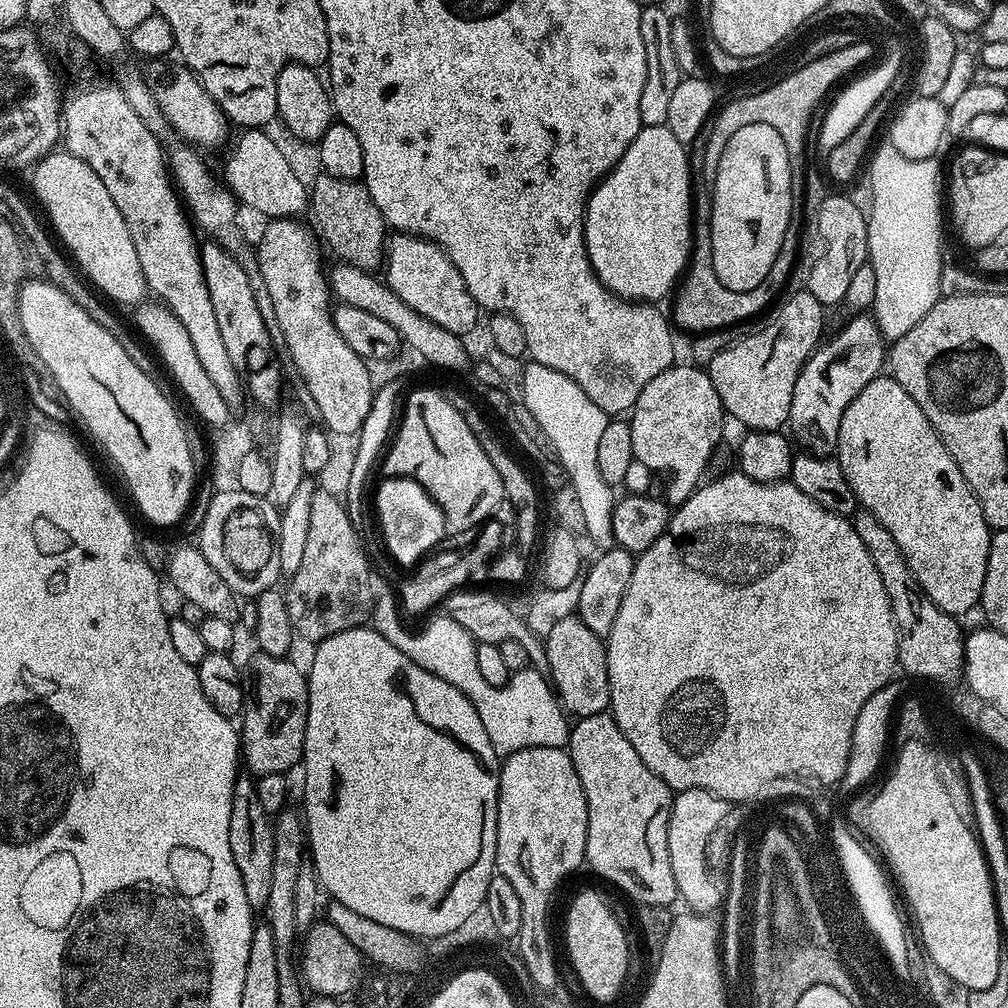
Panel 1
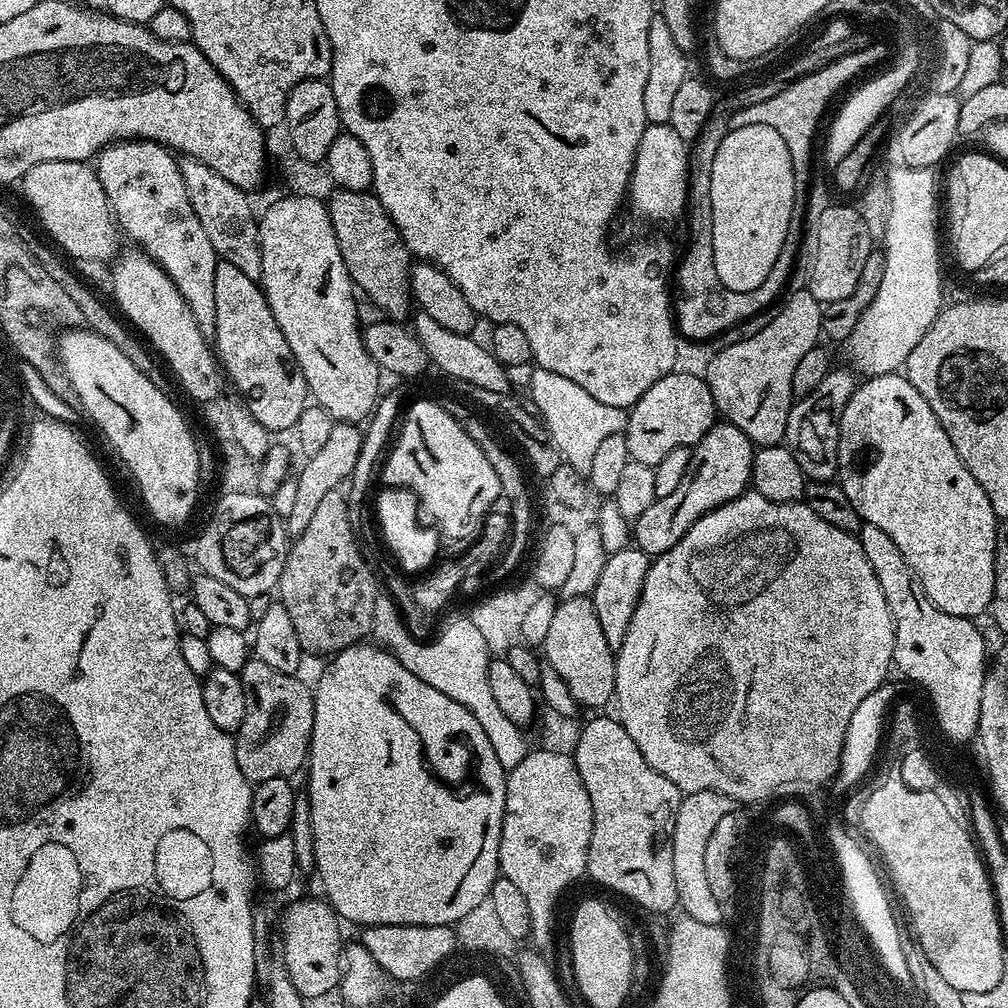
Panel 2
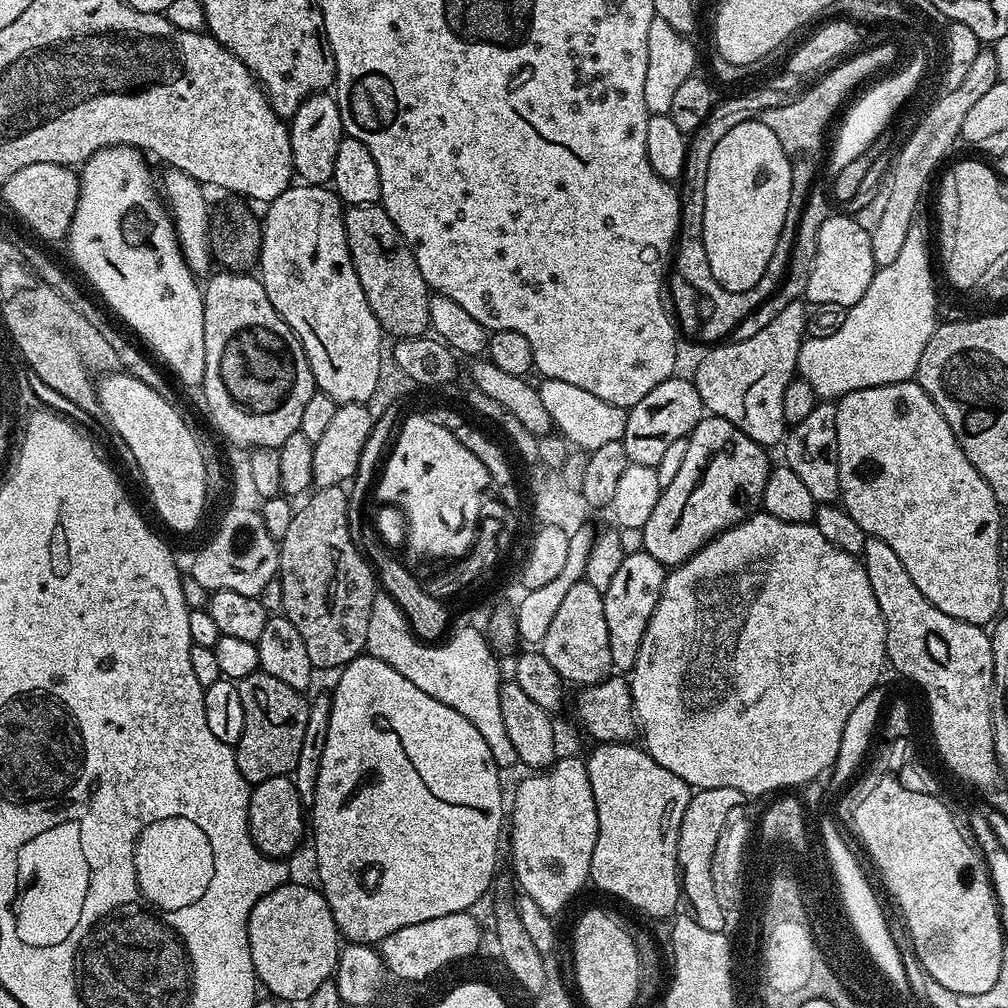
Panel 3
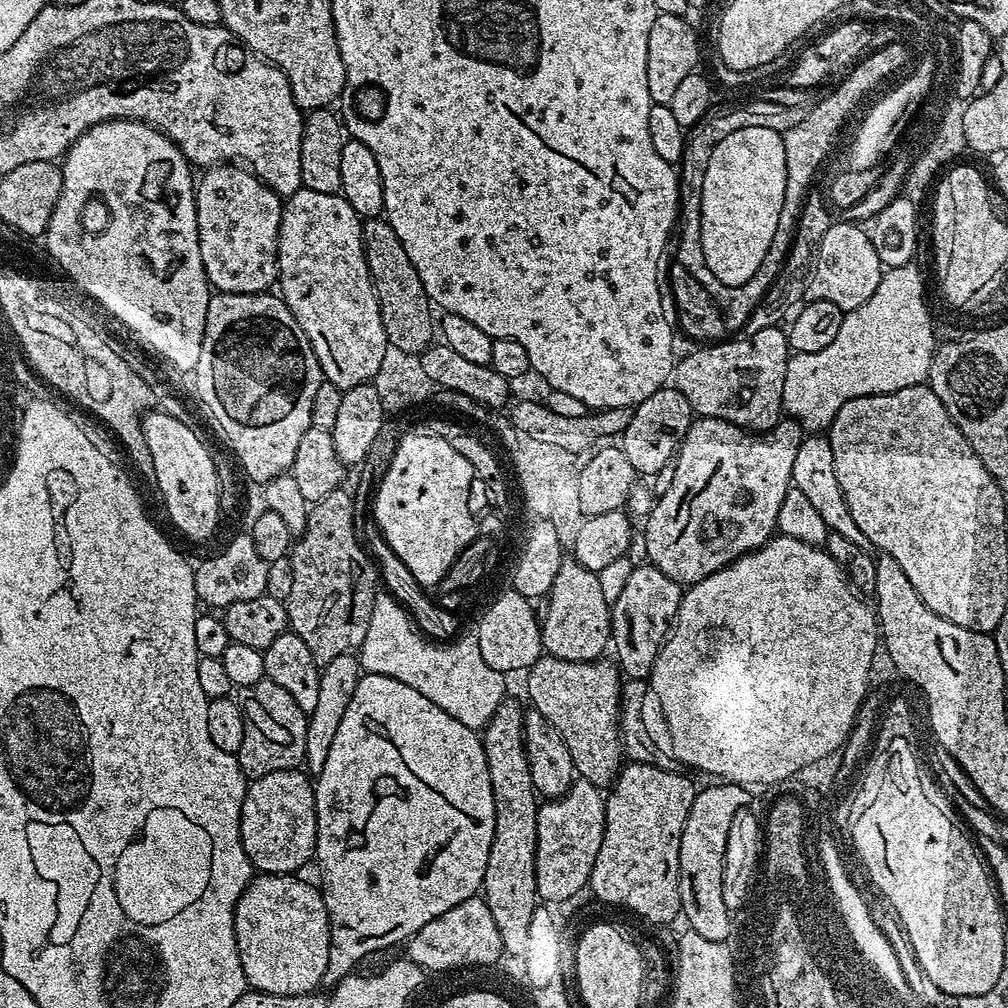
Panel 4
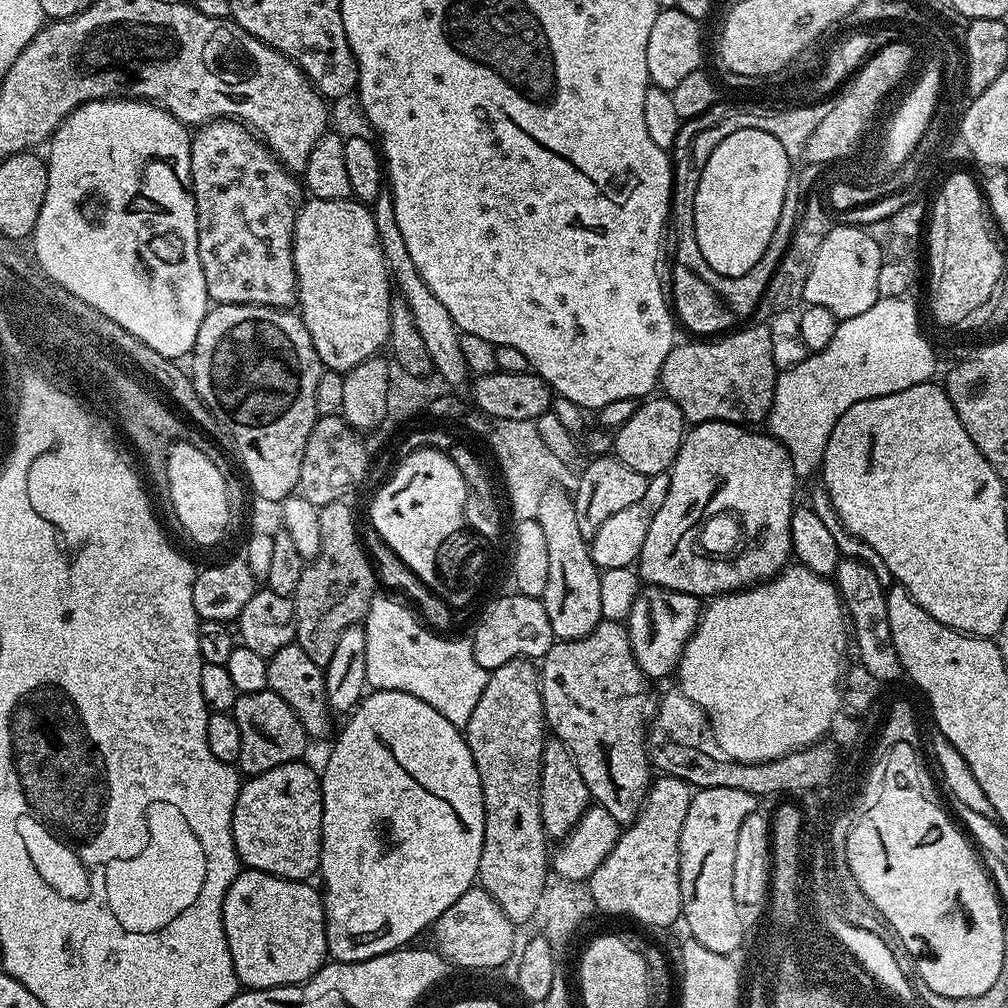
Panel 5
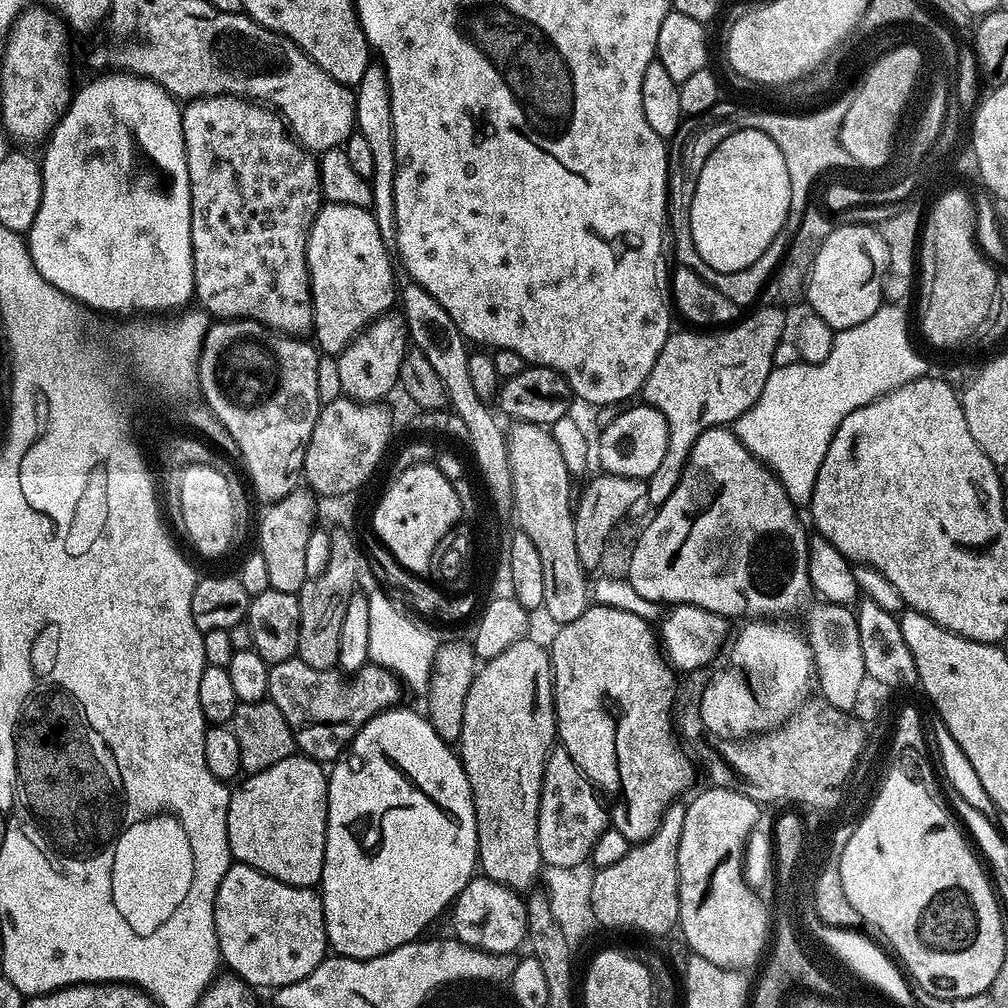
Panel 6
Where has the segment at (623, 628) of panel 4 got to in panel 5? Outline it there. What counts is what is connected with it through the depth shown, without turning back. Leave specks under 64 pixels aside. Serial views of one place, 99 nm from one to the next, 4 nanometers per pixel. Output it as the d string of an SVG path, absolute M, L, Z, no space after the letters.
M651 586L638 592L626 627L634 662L638 662L645 678L649 681L660 680L663 676L671 677L675 673L682 650L700 621L701 611L702 600L698 596Z

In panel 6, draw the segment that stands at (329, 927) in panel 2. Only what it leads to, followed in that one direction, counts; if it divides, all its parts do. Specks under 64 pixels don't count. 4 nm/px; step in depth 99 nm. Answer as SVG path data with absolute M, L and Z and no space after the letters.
M234 862L226 870L214 902L214 922L220 959L227 971L239 976L245 984L256 990L275 990L306 978L325 960L329 951L324 925L324 903L320 901L319 891L315 887L295 888L267 876L265 872L259 872L249 864Z

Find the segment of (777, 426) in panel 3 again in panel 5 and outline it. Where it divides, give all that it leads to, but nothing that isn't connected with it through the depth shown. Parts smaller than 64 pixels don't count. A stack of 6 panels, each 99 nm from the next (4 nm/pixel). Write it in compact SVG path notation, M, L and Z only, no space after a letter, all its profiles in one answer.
M756 322L753 328L744 328L733 336L724 334L696 342L700 344L680 342L670 350L658 384L664 387L663 395L682 410L689 425L725 420L728 424L756 426L759 420L767 421L778 375L768 328L771 327Z

